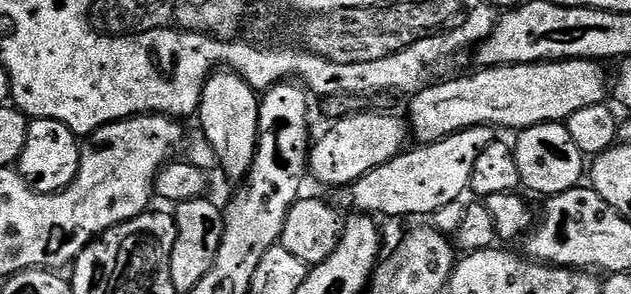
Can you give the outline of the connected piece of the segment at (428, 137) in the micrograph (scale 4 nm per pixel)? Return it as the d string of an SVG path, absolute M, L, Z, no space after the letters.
M552 59L549 61L543 61L541 63L508 63L505 67L488 67L485 69L478 69L475 75L462 75L459 79L446 79L443 83L434 83L423 86L421 89L413 92L412 98L414 100L410 103L410 115L408 114L408 131L411 136L414 135L418 138L419 144L423 143L435 143L440 141L444 137L448 137L452 133L457 131L463 131L469 127L484 127L491 126L495 129L501 129L501 127L511 127L514 133L520 131L527 131L530 127L535 127L541 123L566 123L567 119L572 117L574 113L584 109L585 106L596 106L598 104L605 104L608 99L608 79L606 83L606 71L601 62L596 59Z

